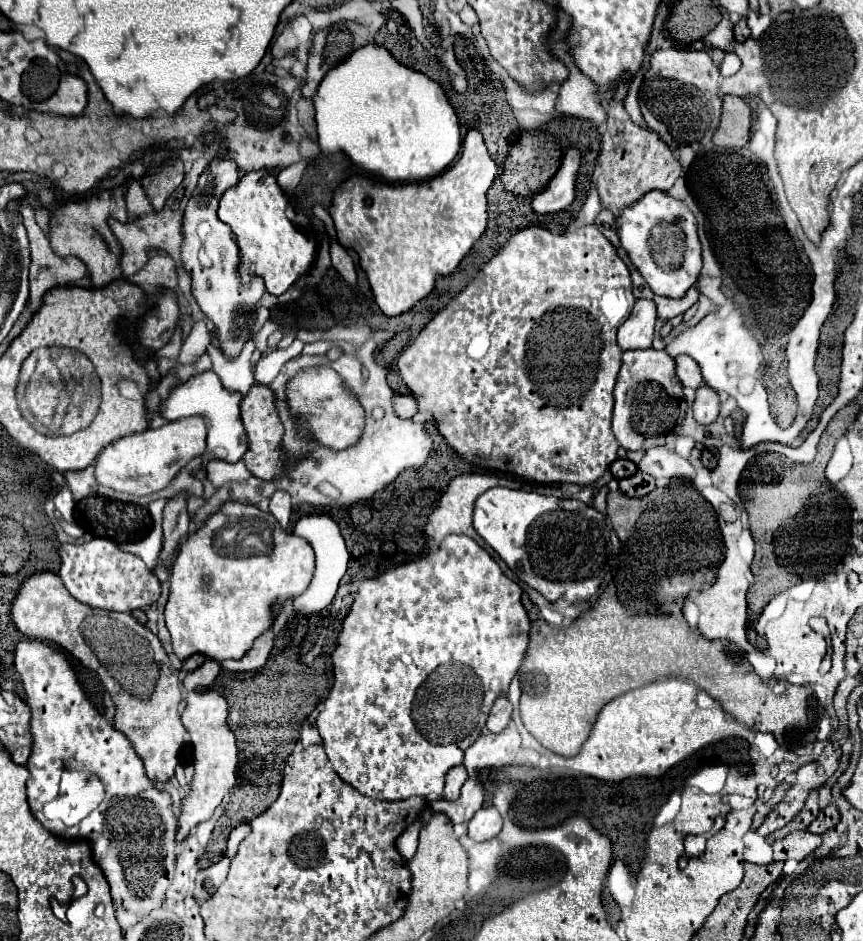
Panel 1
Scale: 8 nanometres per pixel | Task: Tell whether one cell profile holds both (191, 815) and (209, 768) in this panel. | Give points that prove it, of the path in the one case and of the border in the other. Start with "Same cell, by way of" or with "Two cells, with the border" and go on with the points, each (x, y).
Same cell, by way of (201, 793)

